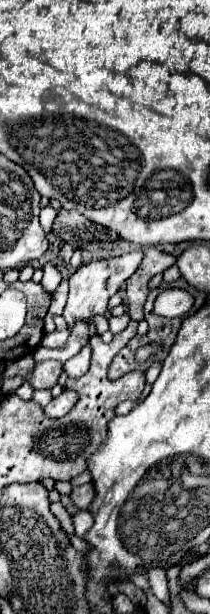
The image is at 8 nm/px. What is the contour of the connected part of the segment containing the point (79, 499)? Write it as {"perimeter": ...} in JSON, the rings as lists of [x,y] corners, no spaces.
{"perimeter":[[[90,482],[84,484],[84,486],[76,486],[76,488],[72,488],[72,492],[70,492],[72,504],[74,504],[76,508],[80,508],[80,510],[88,510],[90,498],[94,498],[94,490],[90,490]]]}

